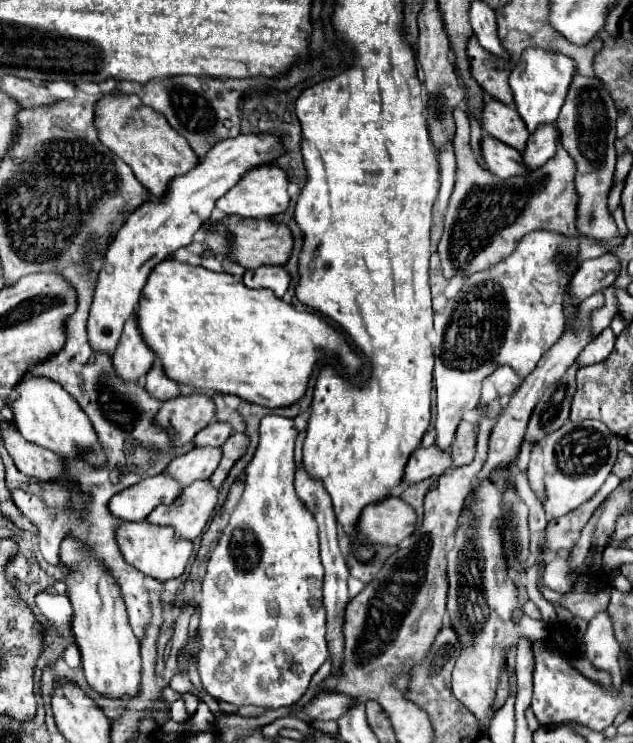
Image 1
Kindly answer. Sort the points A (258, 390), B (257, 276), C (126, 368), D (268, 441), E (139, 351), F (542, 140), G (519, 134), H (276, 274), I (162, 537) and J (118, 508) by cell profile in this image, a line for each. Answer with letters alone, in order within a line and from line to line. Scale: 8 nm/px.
A
B H
C E
D
F
G
I
J

